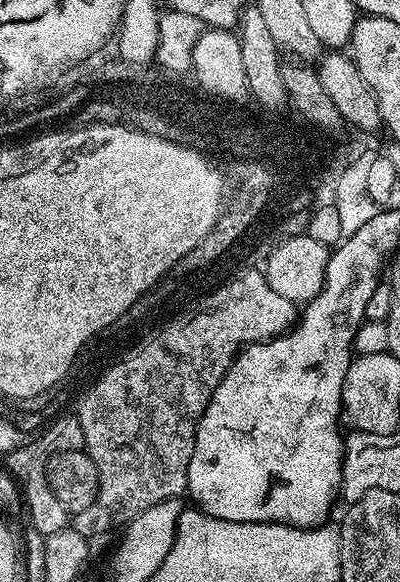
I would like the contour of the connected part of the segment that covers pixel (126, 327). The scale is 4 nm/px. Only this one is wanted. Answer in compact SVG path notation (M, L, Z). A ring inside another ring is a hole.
M256 221L247 223L220 253L202 265L190 267L186 265L186 257L180 258L130 309L83 347L78 359L86 365L86 374L75 381L68 397L72 402L68 413L80 426L82 441L56 451L89 455L97 466L96 498L74 515L78 533L87 537L104 535L111 527L127 525L138 513L146 513L150 505L183 496L188 490L196 427L226 369L230 369L236 356L250 344L274 339L295 324L297 304L270 289L263 270L240 275L258 263L267 262L274 246L273 240L262 239L257 227Z

